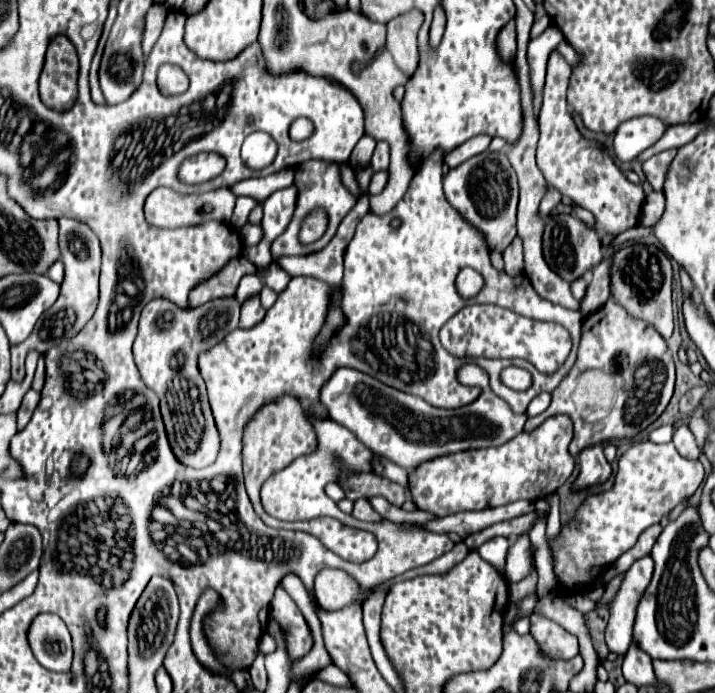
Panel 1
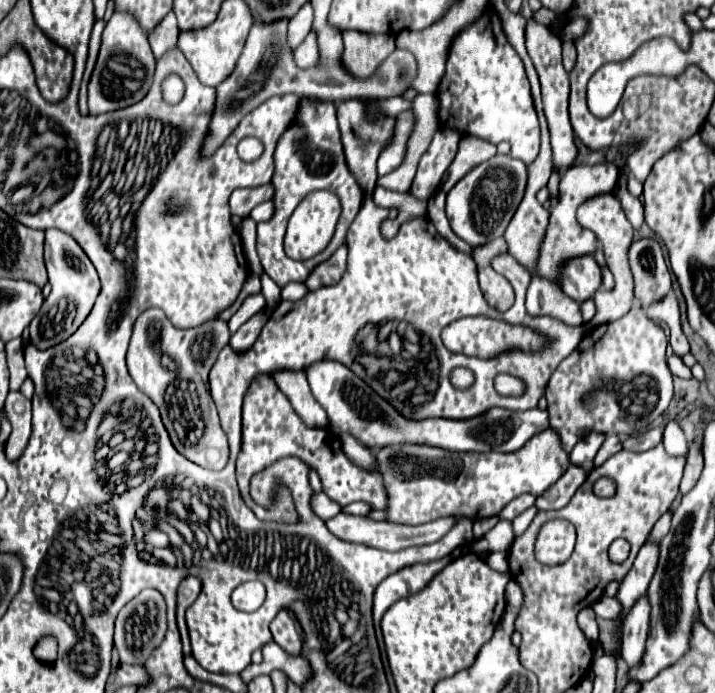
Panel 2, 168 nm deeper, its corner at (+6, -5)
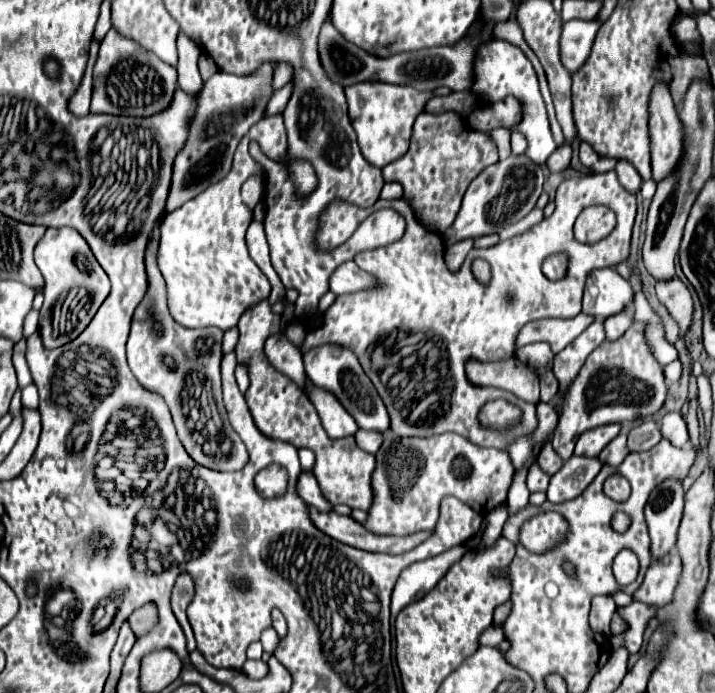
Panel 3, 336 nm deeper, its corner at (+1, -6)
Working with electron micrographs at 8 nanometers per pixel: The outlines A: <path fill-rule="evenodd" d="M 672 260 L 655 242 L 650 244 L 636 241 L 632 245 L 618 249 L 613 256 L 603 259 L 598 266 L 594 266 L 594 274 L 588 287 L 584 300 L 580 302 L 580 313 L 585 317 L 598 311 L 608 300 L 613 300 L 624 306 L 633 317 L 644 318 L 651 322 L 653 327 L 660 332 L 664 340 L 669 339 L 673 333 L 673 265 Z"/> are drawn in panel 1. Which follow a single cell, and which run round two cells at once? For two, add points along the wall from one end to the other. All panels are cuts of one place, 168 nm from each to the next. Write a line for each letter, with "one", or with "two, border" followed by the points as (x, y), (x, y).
A: two, border (613, 256), (610, 269), (611, 299)

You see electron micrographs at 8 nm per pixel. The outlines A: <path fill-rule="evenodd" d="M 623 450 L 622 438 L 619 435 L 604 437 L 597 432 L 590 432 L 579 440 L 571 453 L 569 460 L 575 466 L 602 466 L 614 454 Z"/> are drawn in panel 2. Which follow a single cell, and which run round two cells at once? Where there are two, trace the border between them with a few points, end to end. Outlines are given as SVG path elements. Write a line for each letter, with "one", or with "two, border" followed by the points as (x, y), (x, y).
A: two, border (605, 437), (597, 449), (591, 464)

